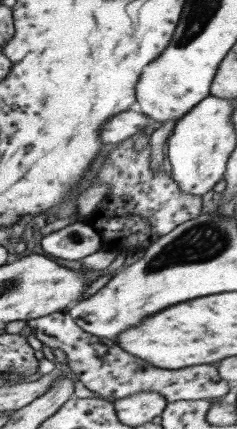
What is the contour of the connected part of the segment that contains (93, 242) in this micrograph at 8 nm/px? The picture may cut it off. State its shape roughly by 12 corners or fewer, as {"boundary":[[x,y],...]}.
{"boundary":[[75,220],[46,234],[51,258],[79,261],[98,252],[100,236]]}

